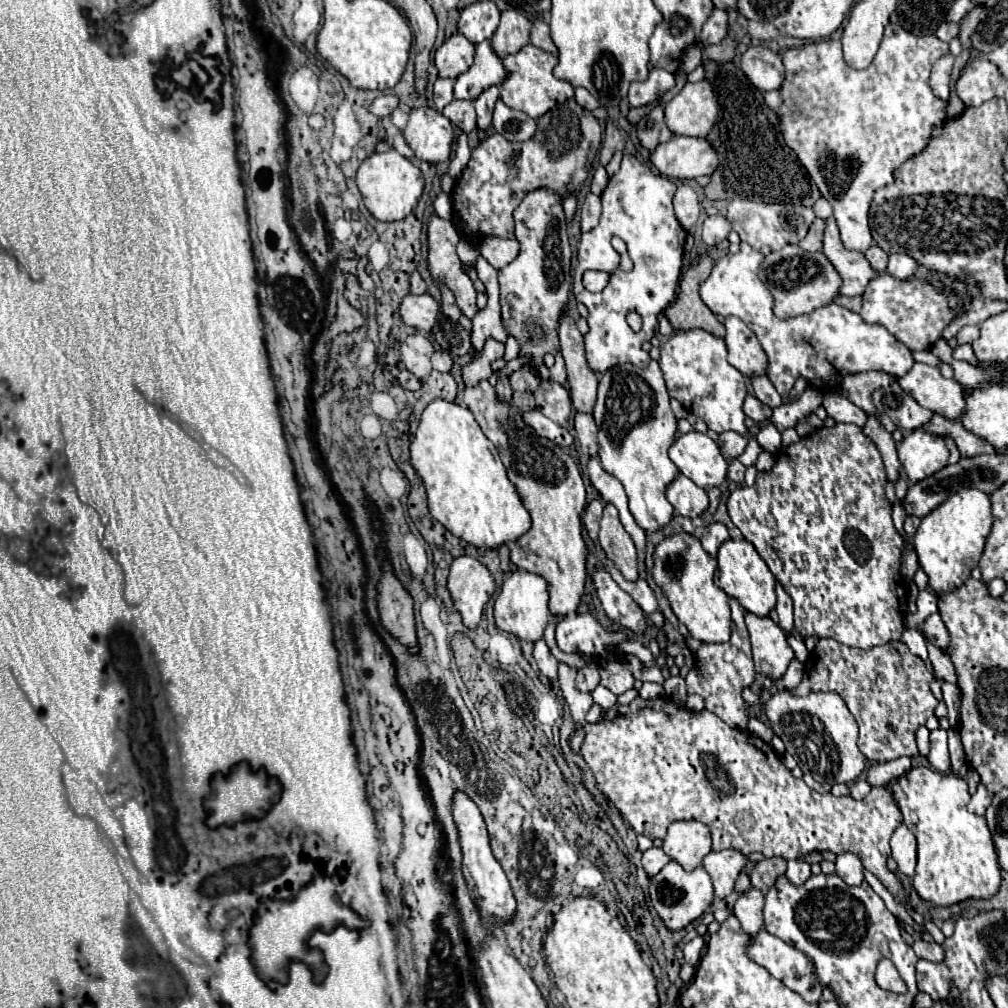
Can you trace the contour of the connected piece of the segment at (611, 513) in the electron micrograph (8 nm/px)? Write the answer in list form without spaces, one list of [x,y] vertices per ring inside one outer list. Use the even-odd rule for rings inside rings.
[[[607,503],[603,509],[601,519],[601,531],[599,531],[599,543],[607,557],[615,563],[615,567],[623,573],[627,581],[637,581],[637,549],[633,545],[631,535],[623,529],[619,521],[617,507]]]

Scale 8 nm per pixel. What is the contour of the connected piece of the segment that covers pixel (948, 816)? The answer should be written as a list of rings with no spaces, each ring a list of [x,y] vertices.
[[[949,731],[951,773],[915,767],[889,783],[889,791],[901,809],[903,823],[917,839],[917,869],[913,887],[921,899],[947,907],[965,899],[987,899],[999,891],[1001,875],[995,845],[983,817],[967,811],[967,783],[957,775],[965,763],[959,731]]]

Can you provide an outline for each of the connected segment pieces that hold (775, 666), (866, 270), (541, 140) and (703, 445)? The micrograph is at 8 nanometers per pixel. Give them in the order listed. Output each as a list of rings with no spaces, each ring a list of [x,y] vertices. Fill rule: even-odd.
[[[745,613],[745,625],[753,647],[755,671],[779,679],[793,661],[793,649],[787,643],[787,635],[771,617]]]
[[[835,217],[825,219],[825,223],[827,227],[823,233],[823,255],[831,261],[843,279],[839,295],[863,295],[867,283],[877,275],[877,271],[873,271],[863,253],[847,251],[841,245]]]
[[[569,99],[557,105],[555,109],[547,111],[545,115],[541,115],[537,119],[537,133],[529,141],[515,143],[515,141],[505,141],[505,137],[501,137],[499,133],[487,135],[473,149],[467,167],[463,169],[461,177],[455,181],[453,191],[451,191],[453,215],[459,219],[459,223],[463,223],[461,231],[473,243],[479,243],[483,237],[489,237],[489,235],[499,237],[499,239],[515,239],[513,211],[523,201],[523,197],[535,189],[551,189],[559,197],[567,197],[571,193],[577,195],[585,185],[591,163],[595,155],[599,153],[599,145],[601,145],[599,121],[593,117],[591,111],[585,111],[583,107],[579,107],[575,99]]]
[[[689,431],[677,437],[669,447],[669,457],[699,487],[721,485],[727,477],[727,461],[719,453],[717,443],[705,433]]]

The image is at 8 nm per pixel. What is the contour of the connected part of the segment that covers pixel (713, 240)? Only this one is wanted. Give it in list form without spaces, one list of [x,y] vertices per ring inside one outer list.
[[[723,215],[707,217],[703,223],[703,241],[713,247],[713,245],[721,243],[723,239],[727,239],[729,231],[731,231],[731,223],[727,221],[727,217],[723,217]]]

